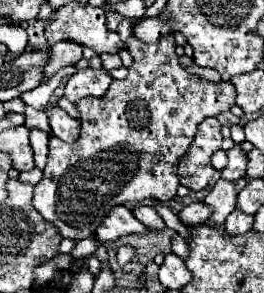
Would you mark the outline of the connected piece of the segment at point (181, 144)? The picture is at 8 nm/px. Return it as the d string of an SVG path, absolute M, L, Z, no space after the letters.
M173 34L163 36L155 44L145 44L131 36L127 44L129 54L133 56L133 64L129 68L127 78L113 80L105 96L85 98L77 104L77 110L83 114L79 140L75 140L73 144L57 140L55 136L51 136L49 140L49 158L43 170L43 180L35 186L33 204L37 212L45 218L45 222L57 228L61 238L71 238L77 242L87 236L93 236L97 224L101 224L101 216L125 202L139 204L143 200L171 200L179 188L175 172L177 160L187 152L197 126L201 124L201 120L217 116L235 104L235 88L231 82L215 84L193 76L185 68L181 68L179 58L175 54L177 44Z

